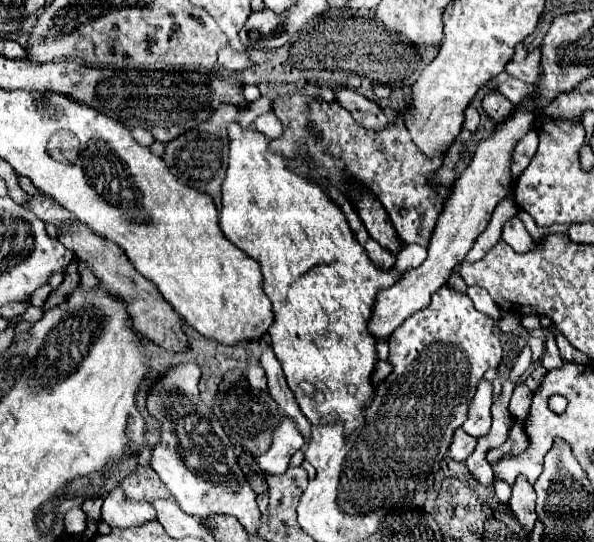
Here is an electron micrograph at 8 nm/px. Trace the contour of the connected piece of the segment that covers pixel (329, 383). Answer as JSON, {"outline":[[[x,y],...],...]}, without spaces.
{"outline":[[[230,124],[228,126],[228,134],[230,134],[230,166],[228,166],[228,172],[226,172],[226,180],[222,184],[222,212],[220,212],[220,228],[224,232],[224,236],[236,244],[240,250],[244,250],[250,258],[258,260],[260,268],[262,268],[262,276],[264,276],[264,294],[270,298],[272,302],[272,312],[274,312],[274,322],[272,326],[268,328],[268,334],[270,334],[270,346],[276,354],[276,358],[282,362],[284,366],[284,376],[286,376],[286,382],[290,386],[290,390],[294,392],[296,396],[296,402],[302,410],[302,414],[310,420],[312,426],[318,426],[318,424],[332,424],[332,418],[336,418],[336,422],[342,422],[344,424],[344,436],[350,438],[350,434],[356,430],[356,426],[360,426],[364,422],[364,408],[370,406],[374,394],[376,394],[376,386],[372,384],[372,374],[374,374],[374,366],[376,366],[376,338],[370,334],[368,330],[368,322],[370,322],[370,316],[372,316],[372,306],[374,306],[374,300],[376,300],[376,294],[384,288],[390,288],[392,284],[396,284],[402,274],[408,270],[408,268],[414,268],[414,266],[420,266],[420,262],[426,258],[426,248],[422,246],[404,246],[404,250],[398,254],[396,258],[396,264],[394,268],[390,270],[380,270],[376,268],[366,250],[358,244],[358,240],[354,238],[352,230],[348,228],[348,222],[342,214],[342,210],[324,194],[324,190],[318,186],[318,184],[310,184],[308,178],[302,178],[298,176],[296,172],[290,172],[282,160],[282,156],[278,154],[272,154],[268,150],[268,138],[264,134],[258,134],[256,130],[242,130],[238,124]]]}

